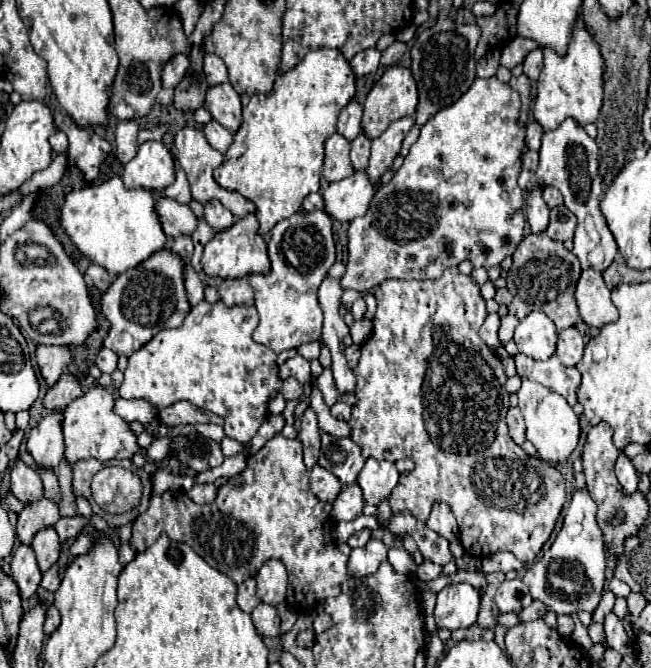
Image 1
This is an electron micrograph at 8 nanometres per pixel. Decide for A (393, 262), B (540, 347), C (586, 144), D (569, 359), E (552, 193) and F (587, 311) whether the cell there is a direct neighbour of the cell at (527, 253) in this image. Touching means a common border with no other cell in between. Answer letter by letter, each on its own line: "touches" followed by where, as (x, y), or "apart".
A: touches (517, 245)
B: touches (546, 315)
C: touches (577, 258)
D: touches (566, 328)
E: apart
F: touches (574, 298)

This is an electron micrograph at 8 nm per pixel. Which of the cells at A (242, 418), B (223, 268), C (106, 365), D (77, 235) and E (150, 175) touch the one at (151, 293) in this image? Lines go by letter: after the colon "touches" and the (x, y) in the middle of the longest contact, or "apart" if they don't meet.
A: touches (160, 331)
B: apart
C: touches (112, 350)
D: touches (140, 262)
E: apart

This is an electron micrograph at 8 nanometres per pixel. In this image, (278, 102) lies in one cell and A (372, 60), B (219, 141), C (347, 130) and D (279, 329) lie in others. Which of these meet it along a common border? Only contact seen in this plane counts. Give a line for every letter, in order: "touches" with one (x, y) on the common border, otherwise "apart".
A: touches (351, 69)
B: touches (230, 144)
C: touches (340, 112)
D: touches (280, 220)

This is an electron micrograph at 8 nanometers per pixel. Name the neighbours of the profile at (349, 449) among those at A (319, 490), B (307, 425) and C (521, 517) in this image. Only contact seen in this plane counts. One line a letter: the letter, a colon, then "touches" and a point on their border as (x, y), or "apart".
A: touches (331, 472)
B: touches (319, 449)
C: touches (358, 447)

